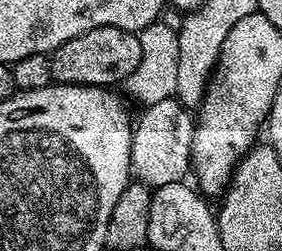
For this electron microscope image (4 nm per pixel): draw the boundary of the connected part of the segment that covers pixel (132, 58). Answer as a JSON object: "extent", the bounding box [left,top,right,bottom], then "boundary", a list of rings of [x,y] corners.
{"extent":[51,26,140,88],"boundary":[[[99,26],[63,42],[51,53],[53,78],[58,84],[90,84],[107,88],[120,85],[139,66],[140,38],[136,32],[119,30],[115,26]]]}

